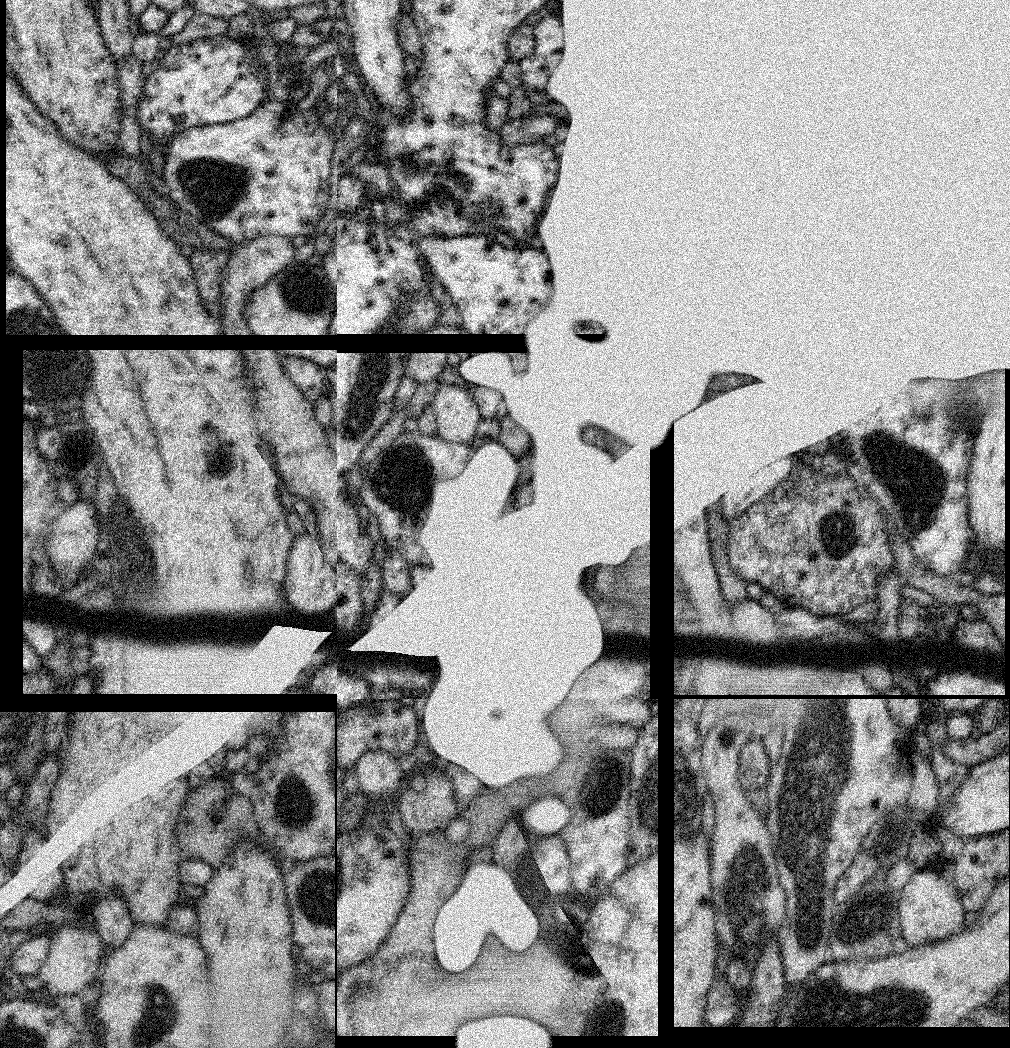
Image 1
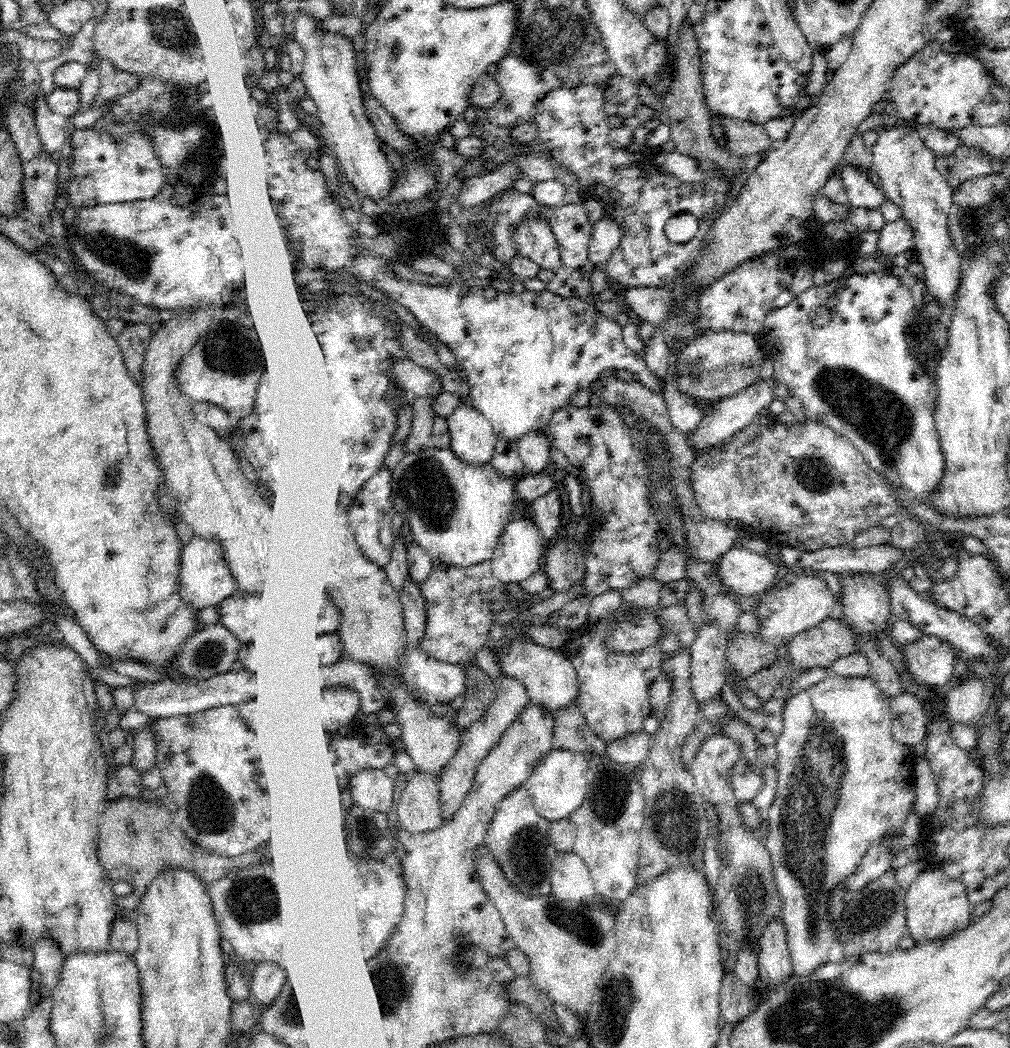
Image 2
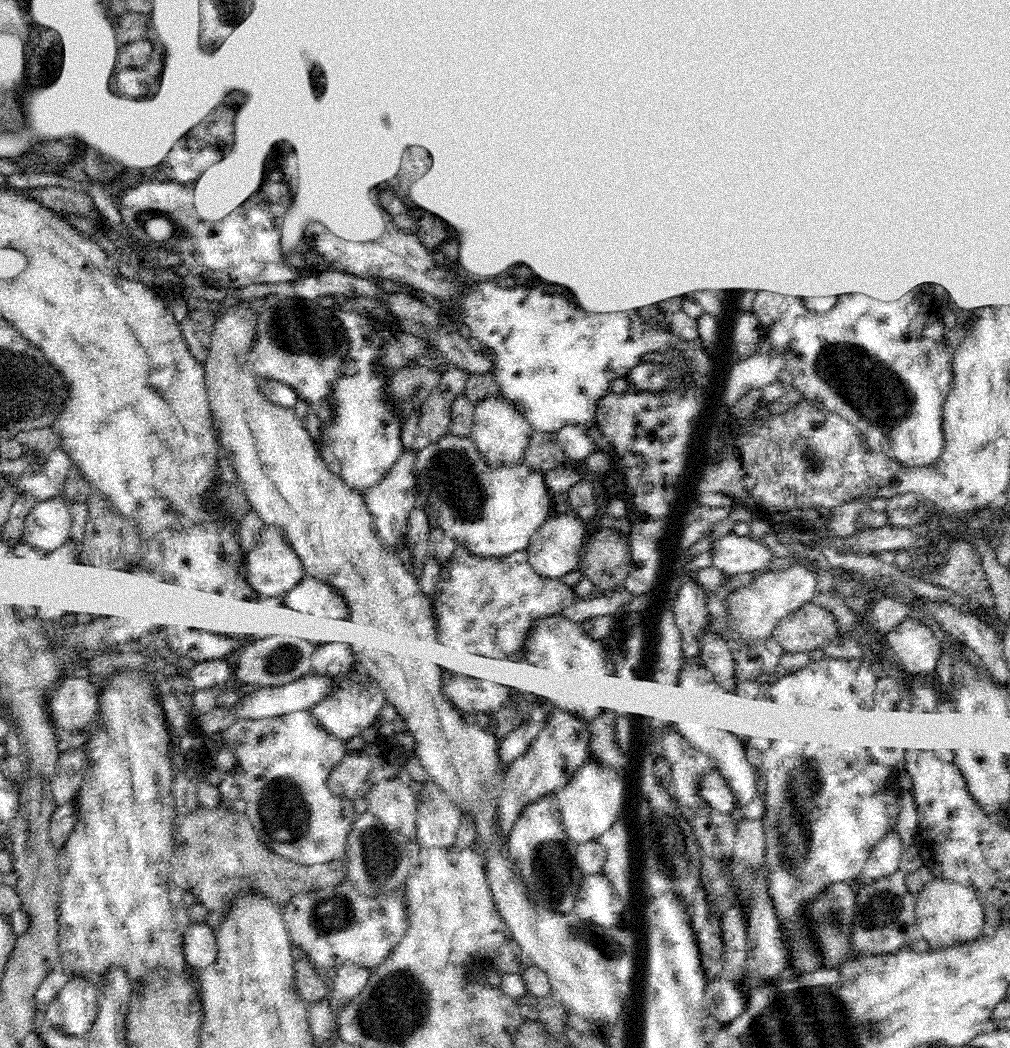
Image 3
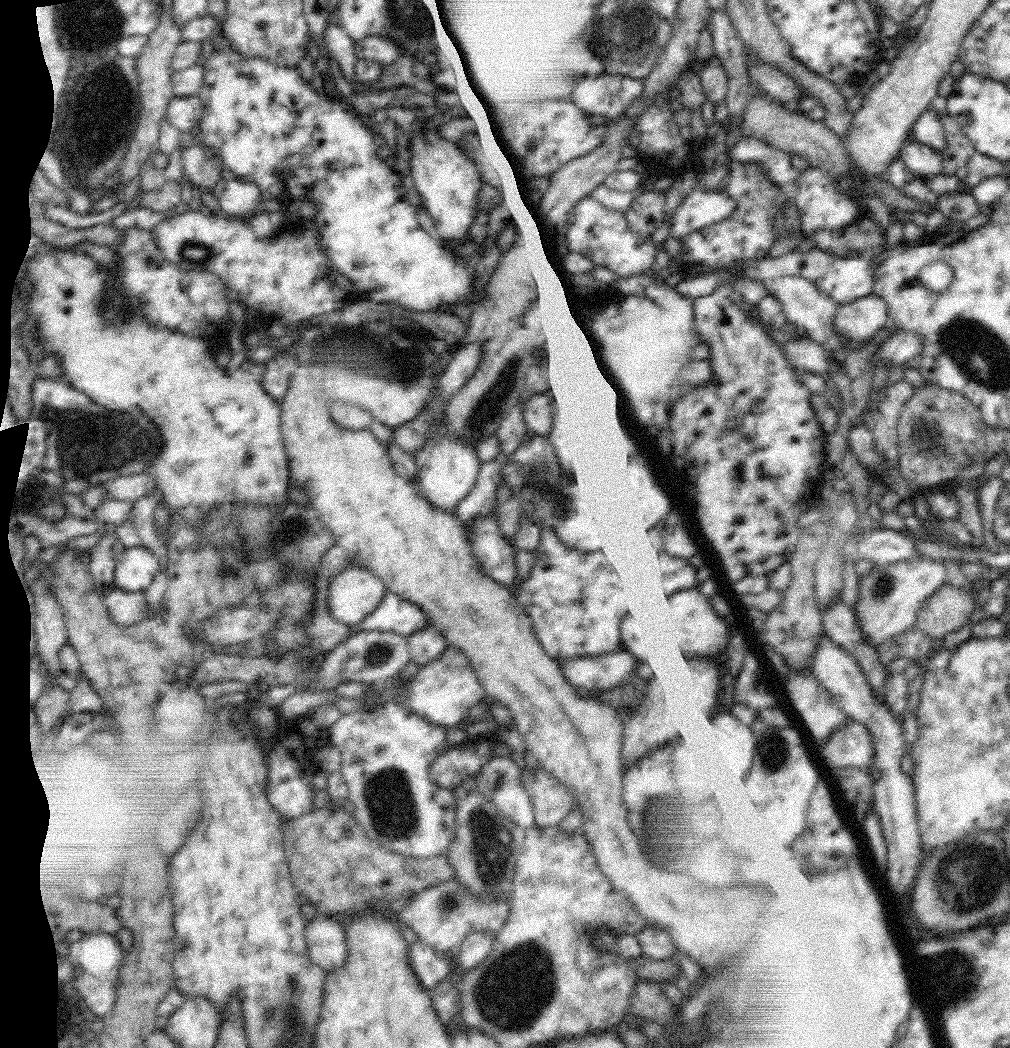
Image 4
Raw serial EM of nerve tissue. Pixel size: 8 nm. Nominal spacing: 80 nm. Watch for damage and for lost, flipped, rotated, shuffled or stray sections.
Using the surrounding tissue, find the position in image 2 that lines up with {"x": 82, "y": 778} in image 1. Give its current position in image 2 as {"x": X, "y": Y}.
{"x": 15, "y": 834}

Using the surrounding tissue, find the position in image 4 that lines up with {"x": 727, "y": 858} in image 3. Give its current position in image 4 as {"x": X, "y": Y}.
{"x": 871, "y": 822}

